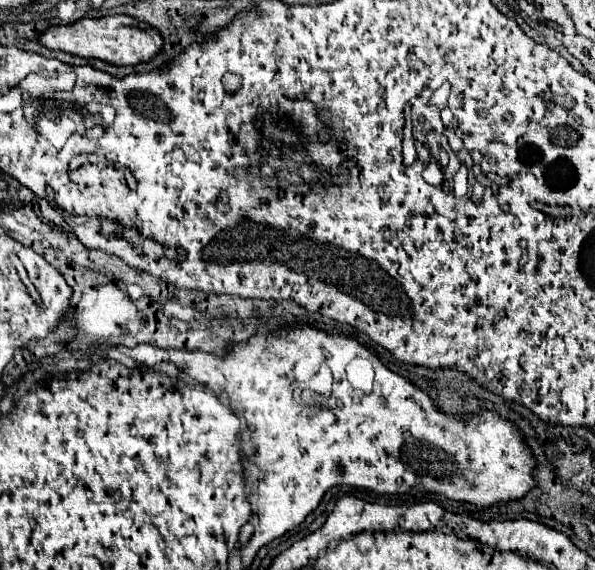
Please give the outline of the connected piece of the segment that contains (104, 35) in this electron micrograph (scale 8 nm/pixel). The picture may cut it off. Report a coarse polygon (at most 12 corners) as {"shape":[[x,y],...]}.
{"shape":[[133,16],[81,18],[39,36],[115,66],[149,62],[163,36]]}

